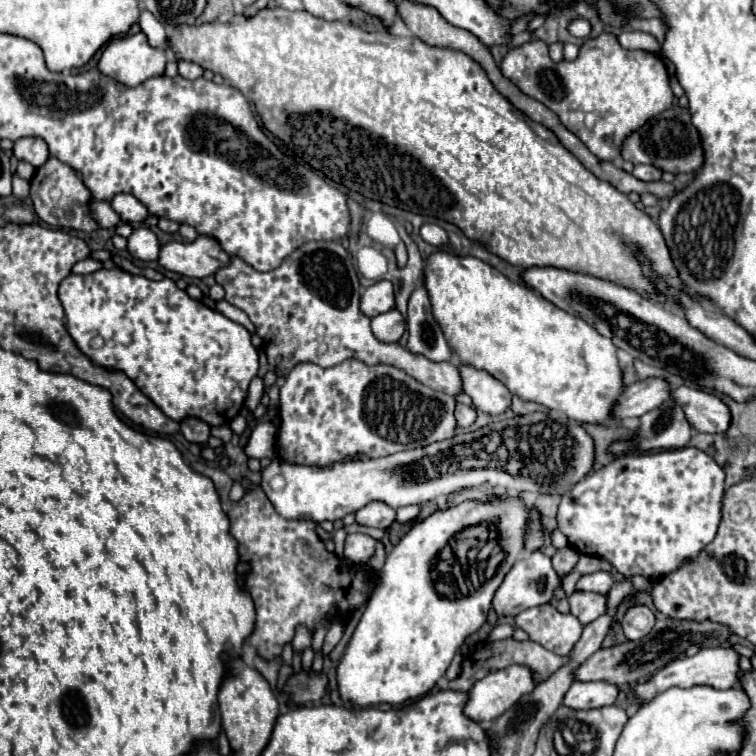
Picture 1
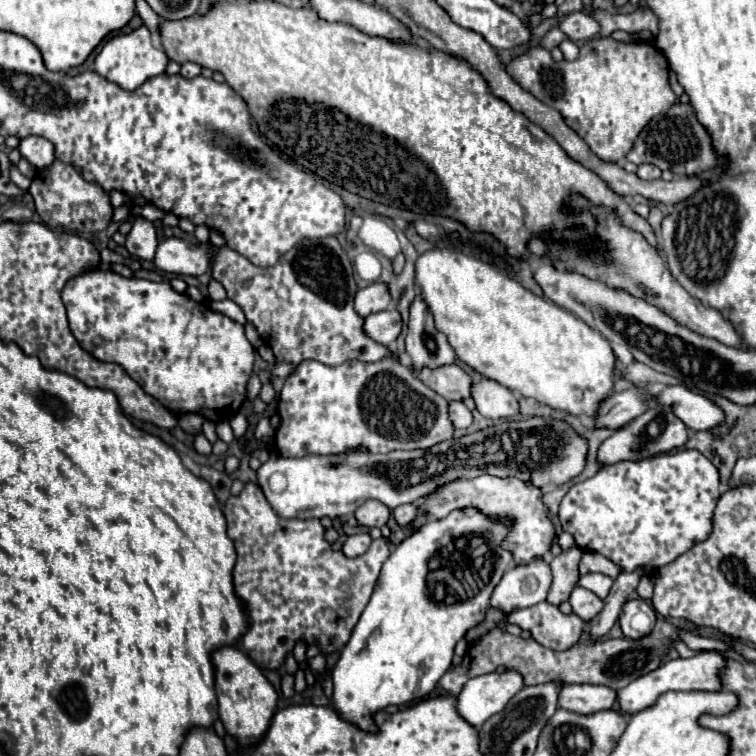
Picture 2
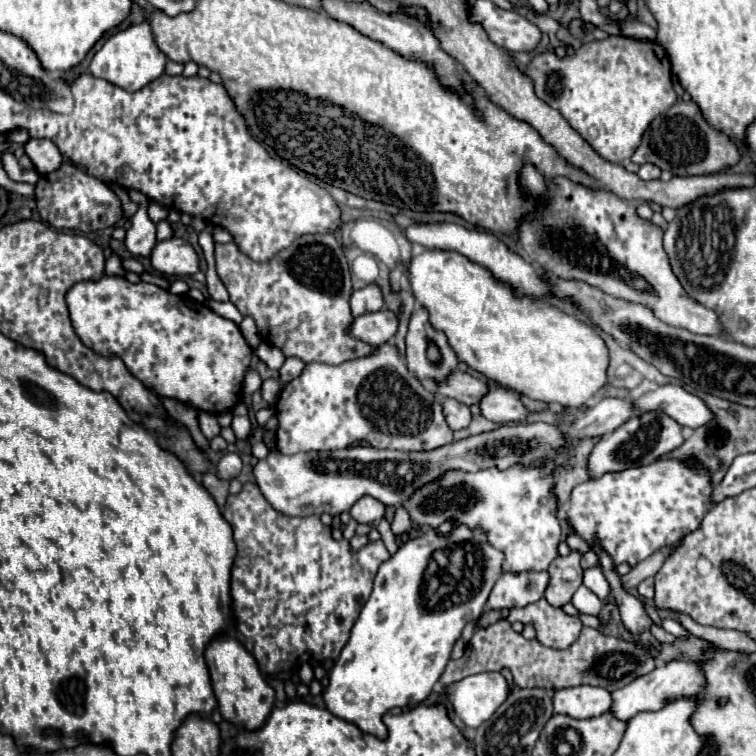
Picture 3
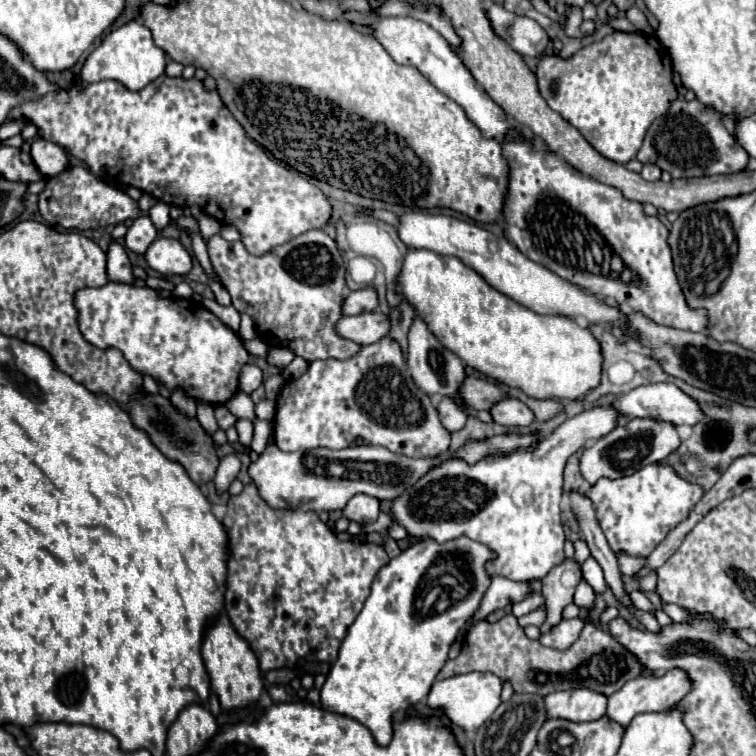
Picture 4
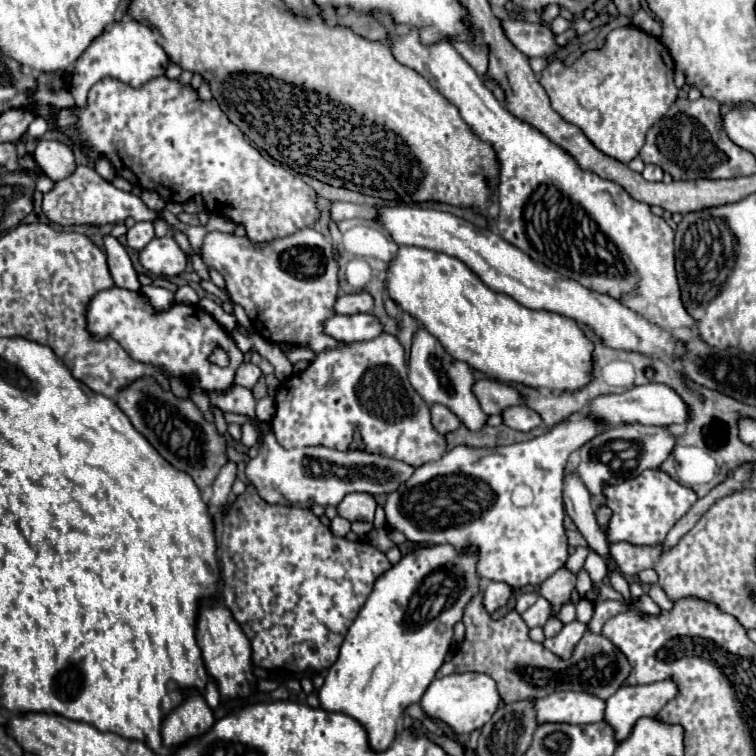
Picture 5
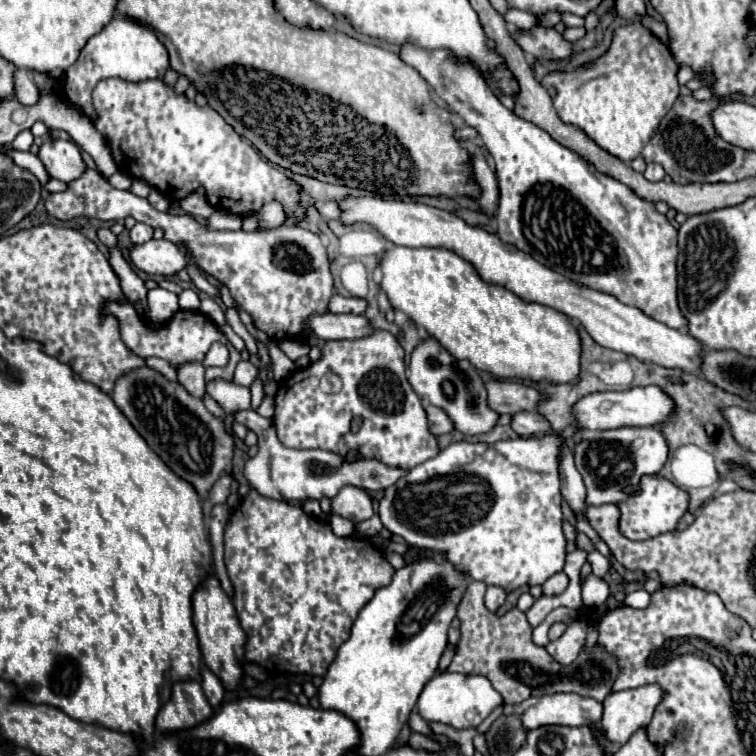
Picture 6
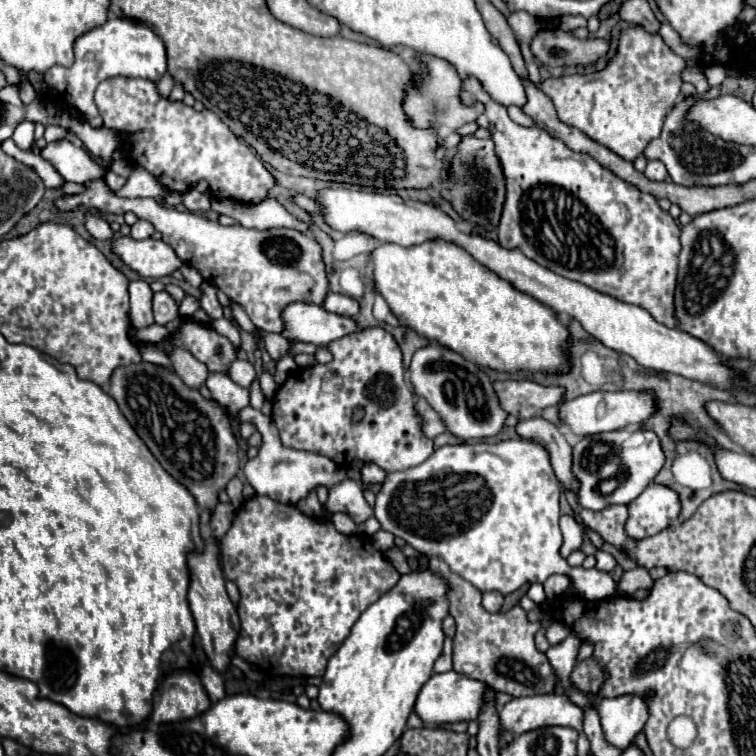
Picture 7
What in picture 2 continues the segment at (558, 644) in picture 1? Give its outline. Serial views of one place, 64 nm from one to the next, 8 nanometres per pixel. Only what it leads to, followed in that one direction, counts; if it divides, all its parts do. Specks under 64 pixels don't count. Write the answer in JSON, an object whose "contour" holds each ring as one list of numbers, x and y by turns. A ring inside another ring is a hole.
{"contour":[[548,602,514,610,506,620,510,624,518,624,522,630,528,630,538,644,550,650,572,648,584,632,584,620,580,620,576,614,562,614,558,606]]}

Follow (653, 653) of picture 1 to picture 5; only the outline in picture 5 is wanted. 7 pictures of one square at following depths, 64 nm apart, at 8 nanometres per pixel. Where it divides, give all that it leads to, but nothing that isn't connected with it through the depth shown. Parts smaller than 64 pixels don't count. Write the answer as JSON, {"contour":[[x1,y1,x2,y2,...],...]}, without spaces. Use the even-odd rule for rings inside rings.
{"contour":[[482,586,478,594,466,604,462,622,466,626,464,642,460,644,456,656,450,662,442,664,436,676,442,678,456,672,488,674,490,678,494,678,498,692,506,704,526,698,544,698,560,690,588,692,592,696,600,696,602,700,608,700,630,674,630,664,626,656,600,634,586,632,580,644,576,646,572,658,566,662,556,654,552,654,550,650,546,650,542,644,530,640,528,636,530,628,526,626,526,622,516,610,508,612,500,620,492,620,482,606],[586,599,580,600,576,605,576,618,578,621,588,625,593,615,593,605]]}

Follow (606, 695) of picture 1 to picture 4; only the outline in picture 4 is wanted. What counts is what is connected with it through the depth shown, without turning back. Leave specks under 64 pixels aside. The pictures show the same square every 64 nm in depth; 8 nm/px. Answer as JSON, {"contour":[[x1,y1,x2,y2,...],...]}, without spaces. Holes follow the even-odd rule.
{"contour":[[578,688,566,692,552,692,544,698,548,718,564,718,572,722,592,722,606,714,608,698,600,692]]}

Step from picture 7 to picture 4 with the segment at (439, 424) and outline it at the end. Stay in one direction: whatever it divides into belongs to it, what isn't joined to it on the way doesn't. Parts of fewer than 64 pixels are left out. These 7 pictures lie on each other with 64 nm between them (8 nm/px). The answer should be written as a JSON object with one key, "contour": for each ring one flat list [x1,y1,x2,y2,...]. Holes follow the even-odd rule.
{"contour":[[442,398,436,404,436,410,440,412,440,422,444,424,444,428,448,432,456,432,462,430,466,420,468,420,468,412,464,408,460,408,458,404,454,404,450,398]]}

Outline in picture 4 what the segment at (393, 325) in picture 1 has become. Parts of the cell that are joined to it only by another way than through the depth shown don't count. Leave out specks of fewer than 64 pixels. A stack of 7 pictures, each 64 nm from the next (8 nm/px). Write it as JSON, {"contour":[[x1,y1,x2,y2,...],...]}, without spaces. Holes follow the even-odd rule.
{"contour":[[362,312,358,316,342,316,336,322,336,332,356,344,374,344,388,334,390,322,380,312]]}

